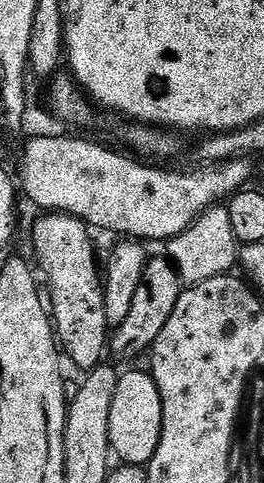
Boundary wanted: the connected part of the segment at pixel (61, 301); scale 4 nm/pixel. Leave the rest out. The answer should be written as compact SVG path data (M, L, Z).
M49 211L44 215L41 215L41 218L38 219L37 222L33 225L33 249L37 252L37 261L36 264L39 266L41 264L40 272L43 274L45 272L45 277L49 280L49 289L47 285L47 301L51 306L51 320L55 326L55 332L57 335L57 339L60 345L60 348L64 350L67 354L69 352L69 357L74 361L75 364L81 368L81 371L88 371L91 369L97 368L98 365L102 364L106 360L107 357L107 346L111 341L111 326L107 323L107 311L105 310L105 282L103 280L103 269L97 266L97 249L93 246L93 237L94 234L91 232L90 226L86 225L85 222L81 221L78 217L73 217L70 213L60 213Z

